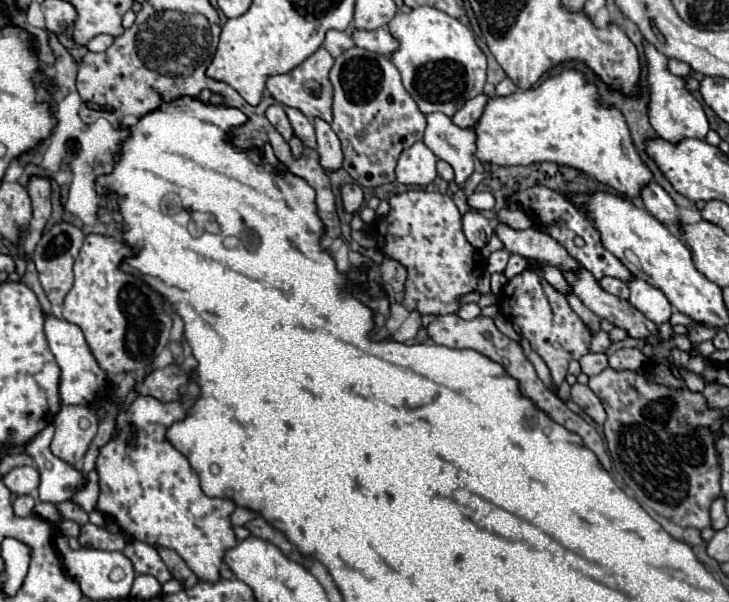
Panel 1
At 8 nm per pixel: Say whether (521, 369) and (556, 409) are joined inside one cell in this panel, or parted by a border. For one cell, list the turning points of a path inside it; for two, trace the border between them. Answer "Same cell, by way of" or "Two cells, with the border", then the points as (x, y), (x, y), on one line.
Same cell, by way of (535, 393)

